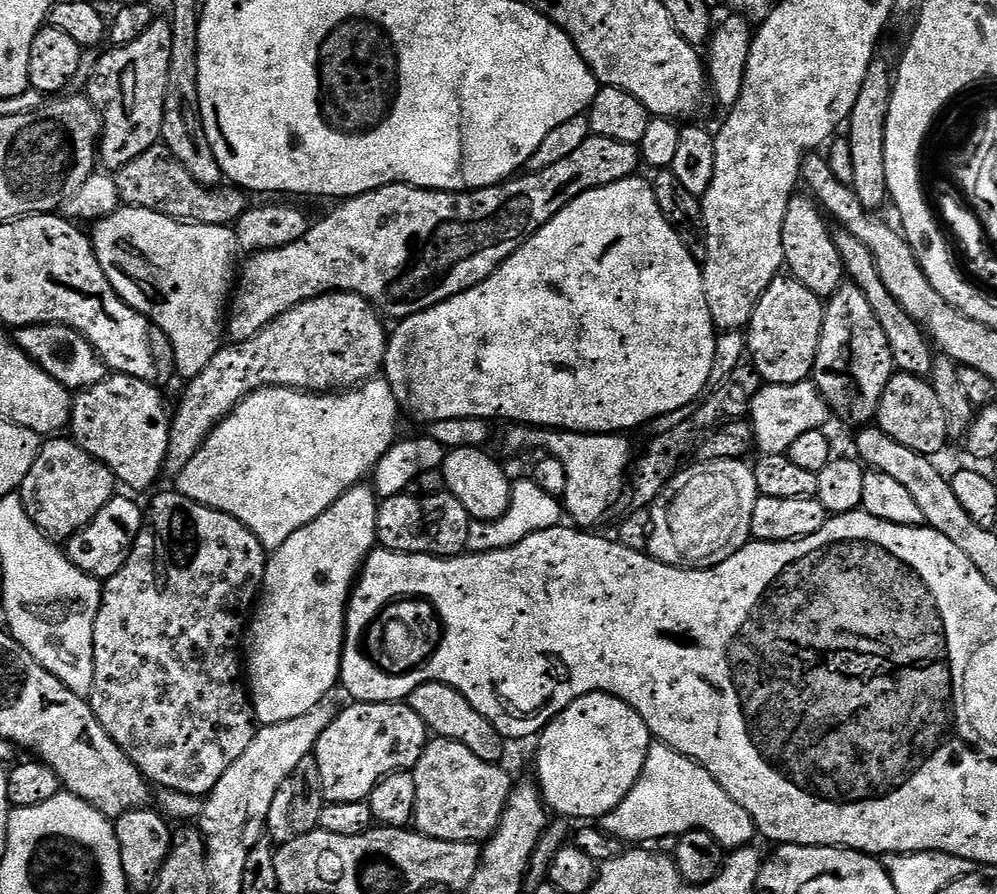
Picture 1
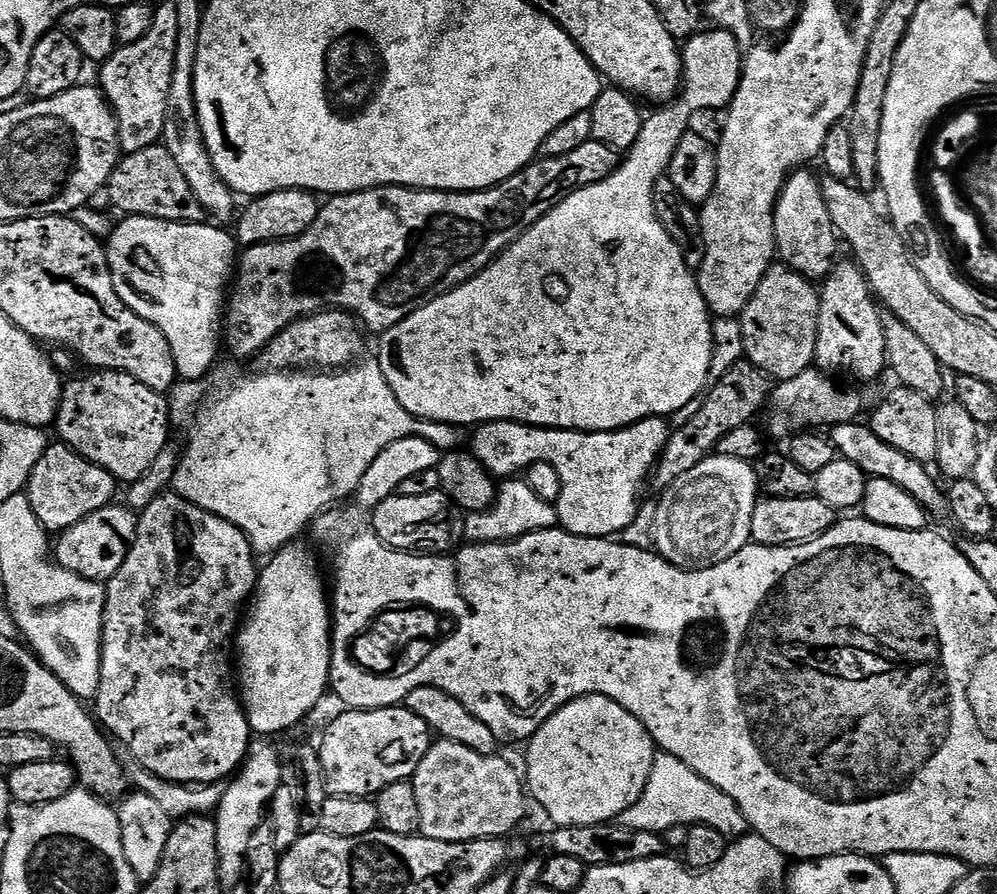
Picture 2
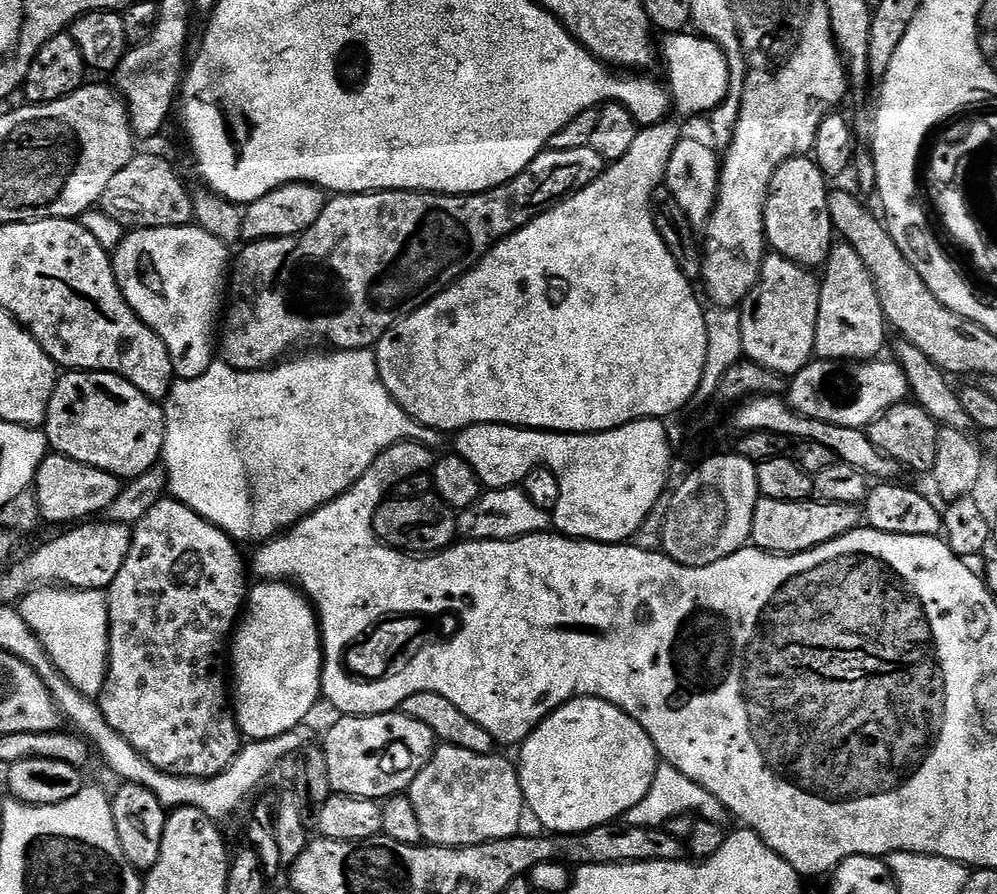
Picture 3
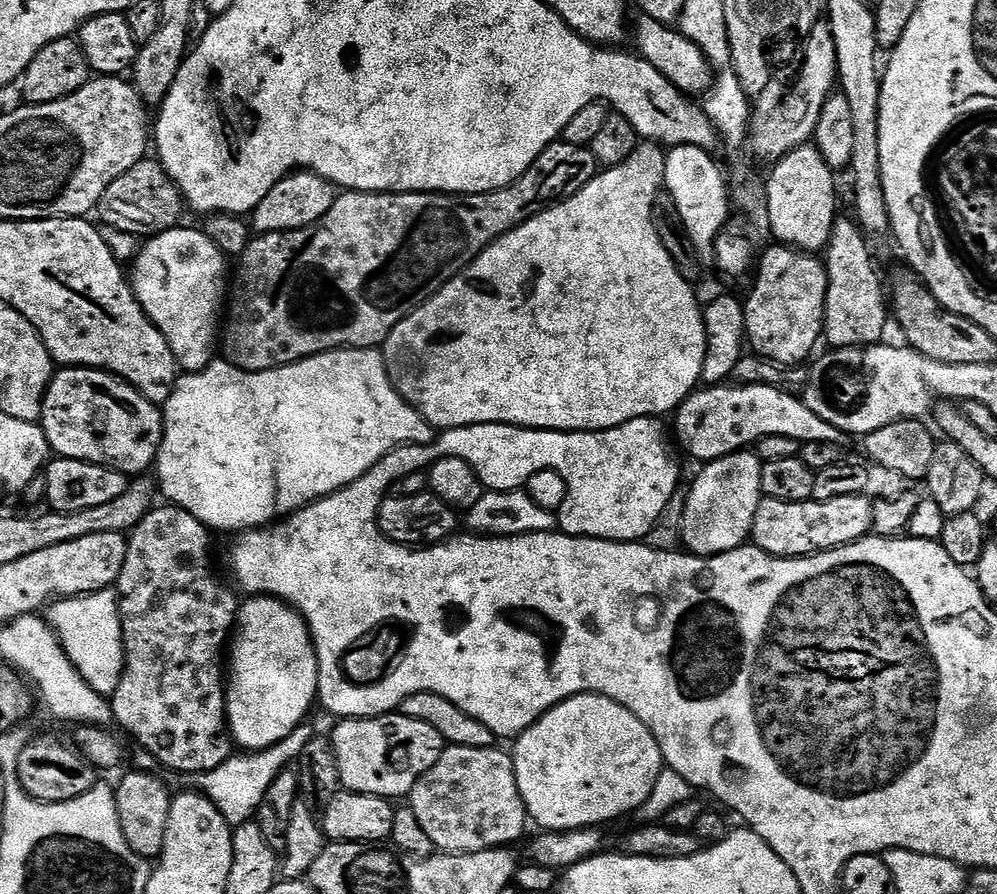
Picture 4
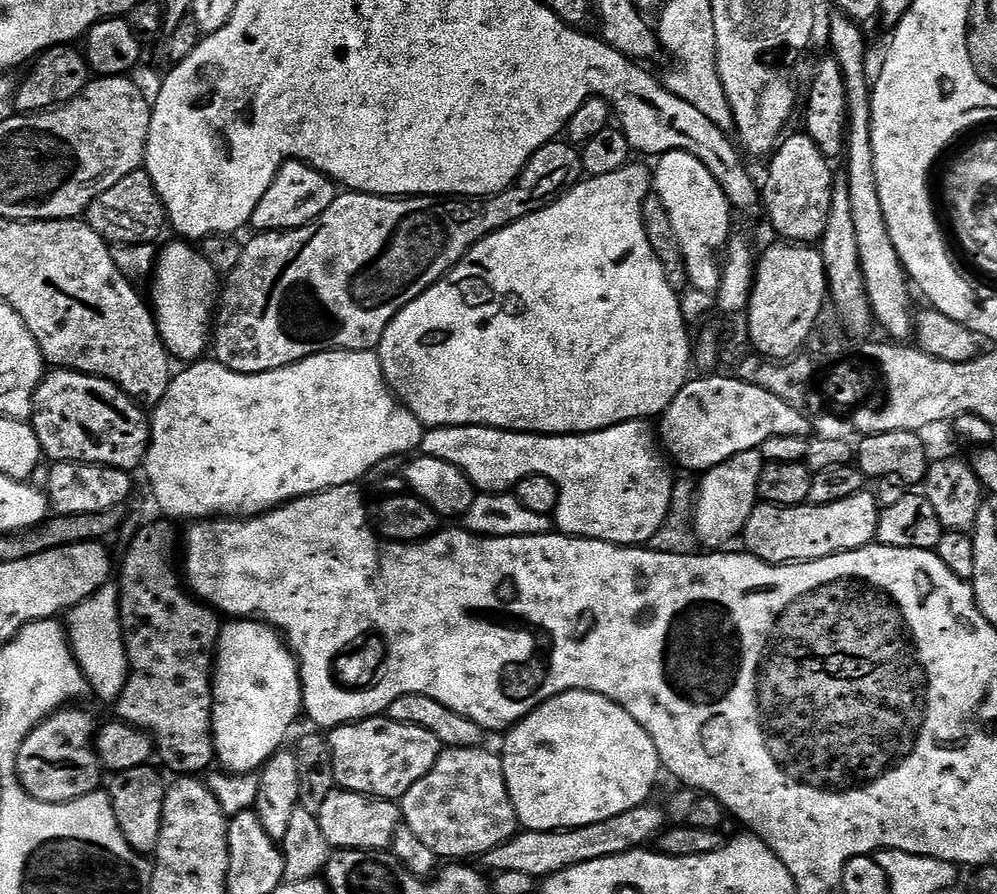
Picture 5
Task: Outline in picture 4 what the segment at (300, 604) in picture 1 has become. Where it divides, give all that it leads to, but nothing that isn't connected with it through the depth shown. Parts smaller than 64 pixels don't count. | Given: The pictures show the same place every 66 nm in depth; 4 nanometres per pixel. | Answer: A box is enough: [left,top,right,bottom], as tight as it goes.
[226,595,320,753]

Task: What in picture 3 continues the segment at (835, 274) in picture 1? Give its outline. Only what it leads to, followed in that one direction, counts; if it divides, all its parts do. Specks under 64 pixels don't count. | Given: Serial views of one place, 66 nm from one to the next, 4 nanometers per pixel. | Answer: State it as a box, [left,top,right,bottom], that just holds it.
[764,155,834,269]

